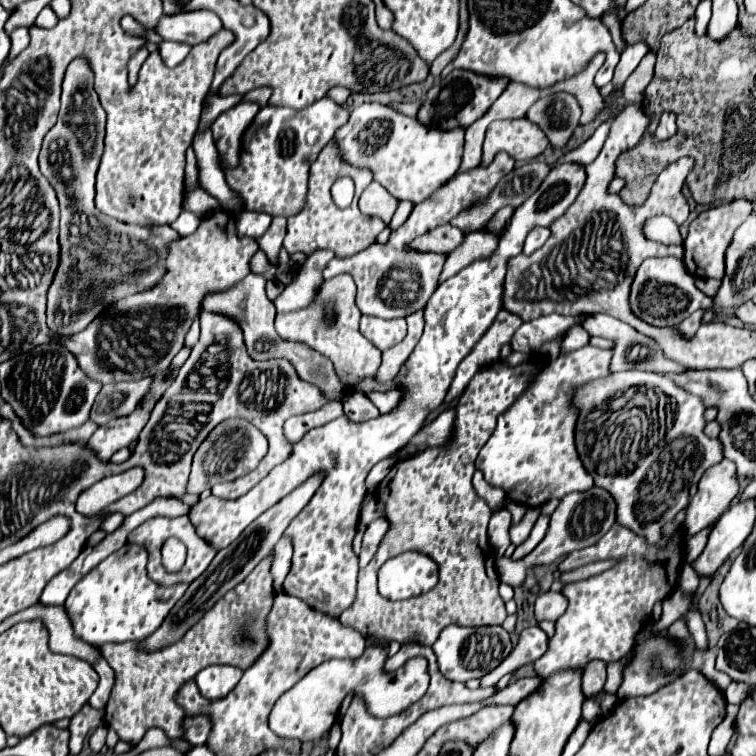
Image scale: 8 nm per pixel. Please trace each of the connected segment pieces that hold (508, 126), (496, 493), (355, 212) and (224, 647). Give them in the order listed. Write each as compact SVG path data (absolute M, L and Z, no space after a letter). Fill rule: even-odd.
M529 118L497 120L487 128L481 166L489 166L499 152L507 152L517 162L525 162L541 154L547 144L547 136Z
M475 472L475 476L473 476L473 488L479 494L479 498L483 498L489 504L491 510L501 508L505 504L505 500L507 500L505 492L501 492L501 488L493 488L491 484L487 484L481 472Z
M331 140L319 152L317 160L311 164L311 170L309 170L309 196L307 196L305 208L297 216L291 216L287 220L287 236L285 236L285 242L283 242L287 252L303 252L305 256L311 256L315 250L333 250L333 252L337 252L337 256L353 256L353 254L365 250L367 246L371 246L375 242L377 234L385 228L385 222L381 218L365 216L357 208L359 196L371 184L371 180L373 180L373 176L371 176L369 170L353 168L353 166L345 164L341 160L339 152L337 152L337 146ZM341 176L349 176L355 182L355 200L345 210L335 206L335 202L331 198L331 192L329 192L331 184Z
M271 556L261 560L259 566L231 592L227 592L205 616L197 622L181 642L159 652L137 652L135 644L105 644L101 648L109 666L115 672L115 684L109 704L105 706L105 724L113 728L121 740L139 742L147 728L159 726L169 738L181 736L183 712L175 704L175 694L185 680L191 680L199 668L211 664L231 664L249 668L253 660L265 650L265 616L273 604L271 584Z

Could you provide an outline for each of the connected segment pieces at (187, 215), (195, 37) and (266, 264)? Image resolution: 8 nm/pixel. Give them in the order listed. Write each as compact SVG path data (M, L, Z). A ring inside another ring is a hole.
M183 210L181 214L179 214L179 218L171 224L181 236L189 236L189 234L193 234L197 228L199 228L199 224L201 224L201 218L199 216L195 216L193 212L189 212L189 210Z
M193 10L193 12L181 12L181 14L163 14L159 24L155 26L155 32L163 40L175 40L175 42L187 42L191 46L199 44L201 40L207 40L221 28L221 18L211 10Z
M259 250L259 252L253 256L251 272L253 272L253 274L261 274L261 276L265 276L267 280L273 280L273 278L275 278L275 272L277 272L277 264L269 262L267 254L265 254L263 250Z

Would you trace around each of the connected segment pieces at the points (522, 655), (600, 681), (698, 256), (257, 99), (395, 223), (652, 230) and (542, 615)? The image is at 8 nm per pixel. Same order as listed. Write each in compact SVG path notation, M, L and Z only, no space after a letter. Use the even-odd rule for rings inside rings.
M539 626L525 628L521 632L521 638L519 638L517 646L513 648L513 652L493 672L489 672L481 680L481 686L495 686L505 674L511 674L517 668L521 668L521 666L525 666L529 662L535 662L539 656L545 654L547 646L549 646L549 638Z
M603 660L587 662L587 666L583 668L583 674L581 674L583 694L589 698L589 696L597 694L599 690L603 690L605 678L607 678L607 662L603 662Z
M735 200L727 204L713 206L705 212L701 212L689 226L689 234L685 238L685 256L683 262L689 268L689 272L697 278L723 278L725 272L725 248L729 246L735 230L745 222L745 210L753 210L751 202L747 200Z
M261 87L244 95L242 101L251 101L257 103L260 107L268 104L272 90L269 87Z
M401 202L399 208L397 208L397 212L393 214L393 218L391 218L391 222L389 222L389 228L391 228L391 230L397 230L397 228L409 218L411 210L413 210L413 202Z
M655 216L653 220L647 220L645 236L649 236L651 240L657 240L657 242L663 242L663 244L675 244L675 246L683 244L679 226L667 216Z
M545 592L537 598L535 602L535 618L537 622L543 622L543 620L551 620L555 622L563 612L567 610L567 600L563 594L559 592Z

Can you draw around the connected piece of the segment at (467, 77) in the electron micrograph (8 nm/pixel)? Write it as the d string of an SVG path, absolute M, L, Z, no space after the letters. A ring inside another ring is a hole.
M453 70L447 78L441 78L425 96L425 102L419 108L417 120L429 128L437 130L453 130L467 128L475 120L479 120L489 106L501 96L509 82L507 80L489 80L485 76L477 76L469 70Z

